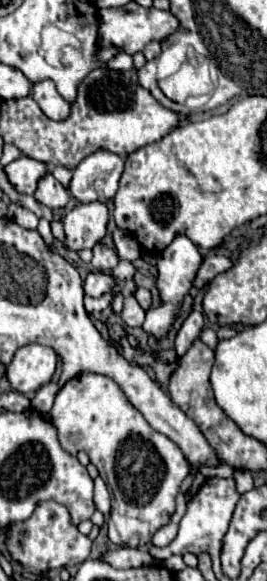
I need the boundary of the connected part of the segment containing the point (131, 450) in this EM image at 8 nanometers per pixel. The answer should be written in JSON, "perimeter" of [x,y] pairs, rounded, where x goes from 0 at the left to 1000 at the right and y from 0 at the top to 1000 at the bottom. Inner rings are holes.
{"perimeter":[[[307,642],[262,652],[217,673],[187,714],[195,728],[217,738],[217,756],[232,769],[270,783],[285,783],[292,776],[322,776],[337,797],[352,797],[367,814],[397,824],[427,852],[419,883],[509,886],[517,893],[547,893],[562,900],[562,917],[577,917],[584,910],[599,910],[637,897],[637,886],[659,876],[659,852],[674,845],[689,821],[704,818],[704,793],[652,759],[637,759],[622,749],[577,742],[554,731],[554,725],[524,714],[524,707],[509,707],[479,694],[457,670],[412,649],[360,642]]]}

